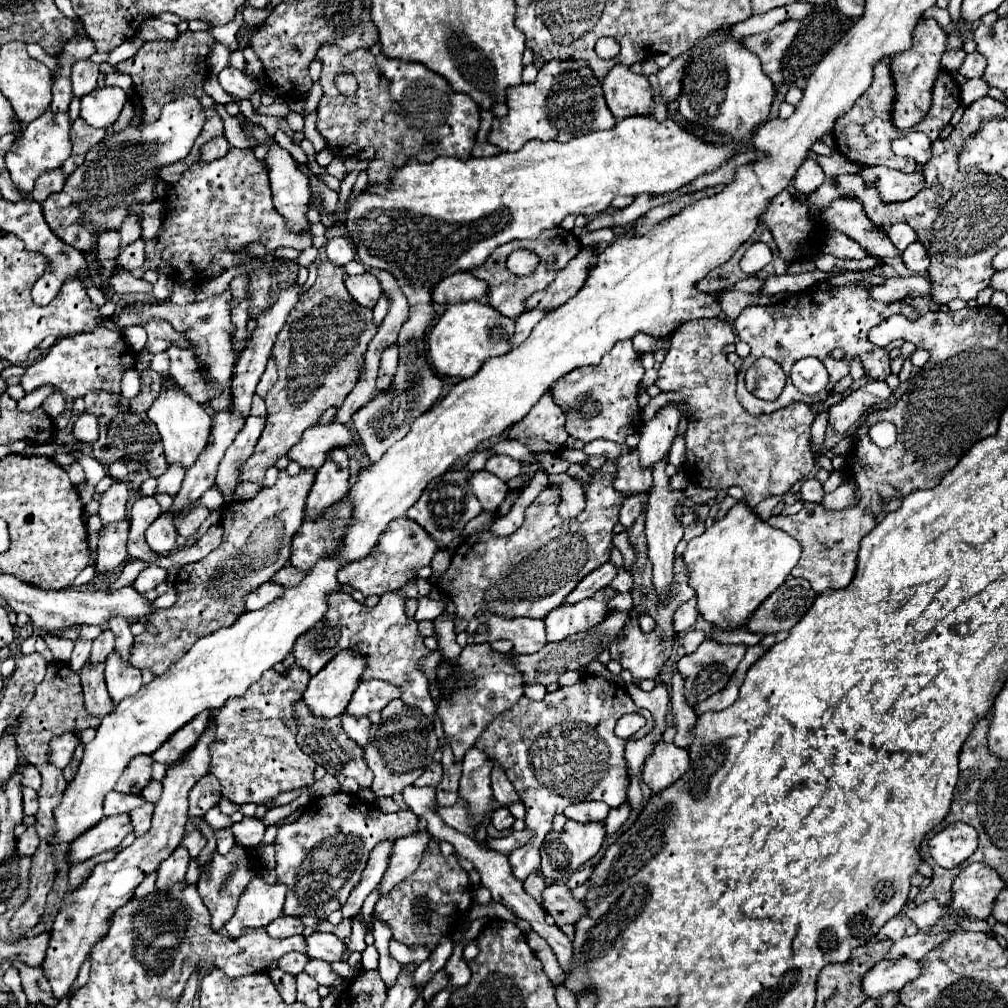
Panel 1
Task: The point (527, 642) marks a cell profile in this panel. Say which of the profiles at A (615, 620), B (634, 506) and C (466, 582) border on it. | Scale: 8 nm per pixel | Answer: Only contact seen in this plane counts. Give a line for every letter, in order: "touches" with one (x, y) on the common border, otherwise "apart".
A: touches (530, 653)
B: apart
C: touches (515, 617)

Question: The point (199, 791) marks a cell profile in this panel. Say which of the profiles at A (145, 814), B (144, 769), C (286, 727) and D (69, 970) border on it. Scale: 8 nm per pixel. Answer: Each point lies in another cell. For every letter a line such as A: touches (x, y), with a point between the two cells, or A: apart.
A: apart
B: apart
C: touches (218, 782)
D: touches (188, 794)

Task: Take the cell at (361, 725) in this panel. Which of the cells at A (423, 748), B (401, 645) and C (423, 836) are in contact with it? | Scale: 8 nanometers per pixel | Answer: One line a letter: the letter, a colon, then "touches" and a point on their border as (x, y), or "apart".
A: touches (368, 736)
B: apart
C: apart

